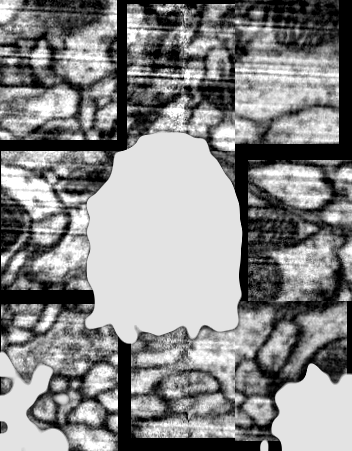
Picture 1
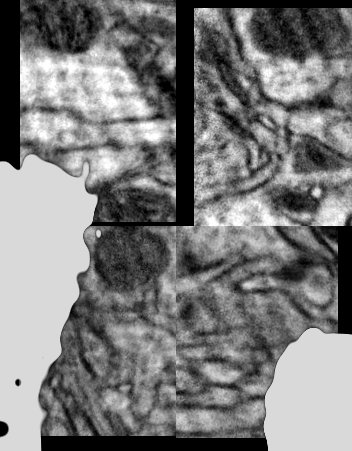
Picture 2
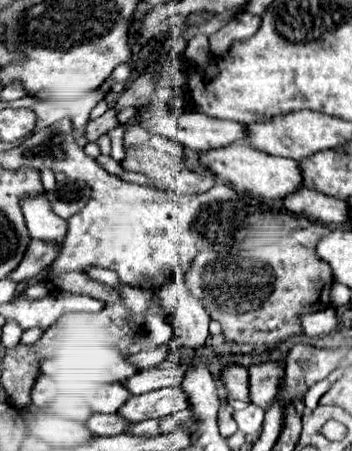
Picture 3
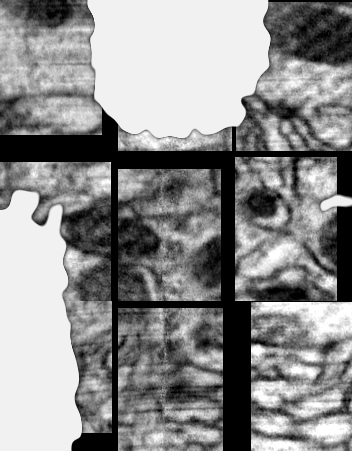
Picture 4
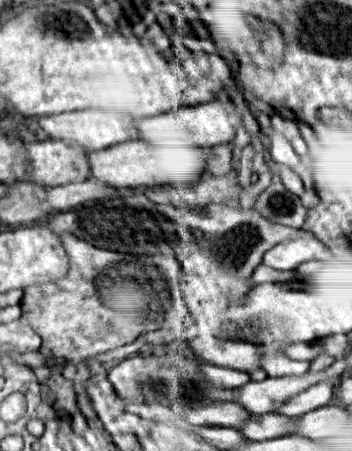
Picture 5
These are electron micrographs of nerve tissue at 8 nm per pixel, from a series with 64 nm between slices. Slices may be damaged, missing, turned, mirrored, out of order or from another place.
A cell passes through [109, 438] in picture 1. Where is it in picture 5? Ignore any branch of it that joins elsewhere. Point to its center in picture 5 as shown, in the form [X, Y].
[321, 424]

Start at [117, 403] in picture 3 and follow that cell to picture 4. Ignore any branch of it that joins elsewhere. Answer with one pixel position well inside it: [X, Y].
[269, 394]

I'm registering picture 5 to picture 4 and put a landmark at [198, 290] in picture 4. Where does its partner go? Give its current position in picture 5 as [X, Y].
[223, 272]

